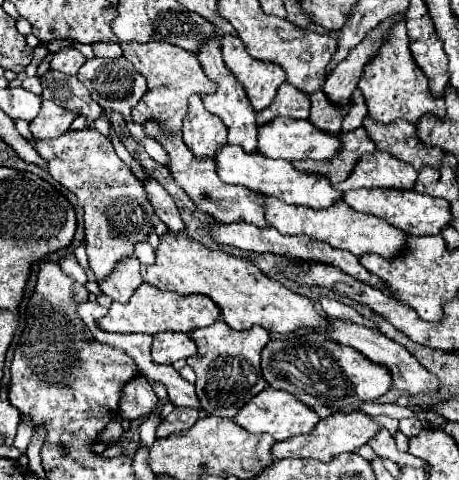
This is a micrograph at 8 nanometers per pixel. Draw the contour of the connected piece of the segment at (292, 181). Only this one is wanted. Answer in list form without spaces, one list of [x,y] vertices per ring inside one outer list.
[[[234,145],[222,147],[214,159],[218,165],[218,175],[220,179],[224,179],[224,183],[242,185],[242,187],[260,191],[264,195],[282,199],[284,203],[290,203],[290,205],[304,205],[310,209],[328,209],[330,205],[342,199],[342,191],[334,189],[324,175],[298,171],[290,161],[284,161],[284,159],[270,159],[262,153],[244,153],[242,147],[234,147]]]

